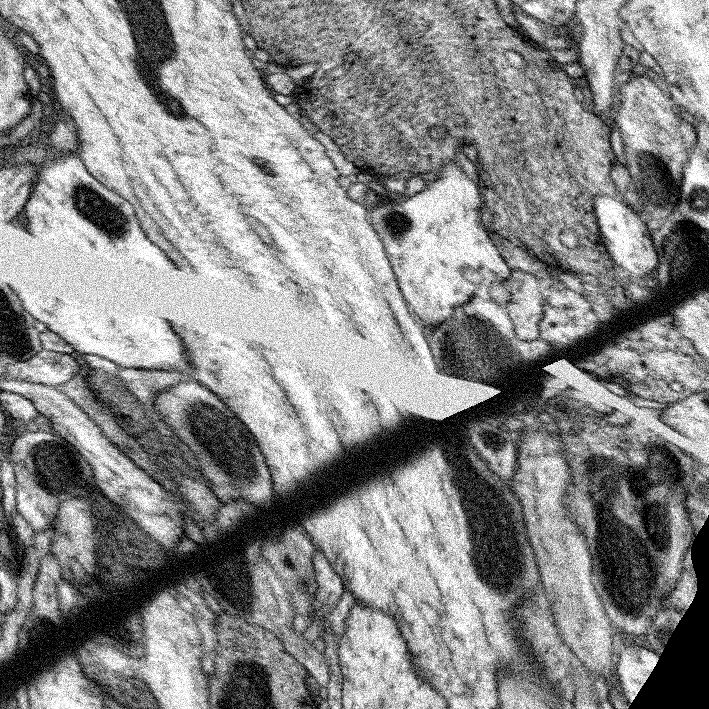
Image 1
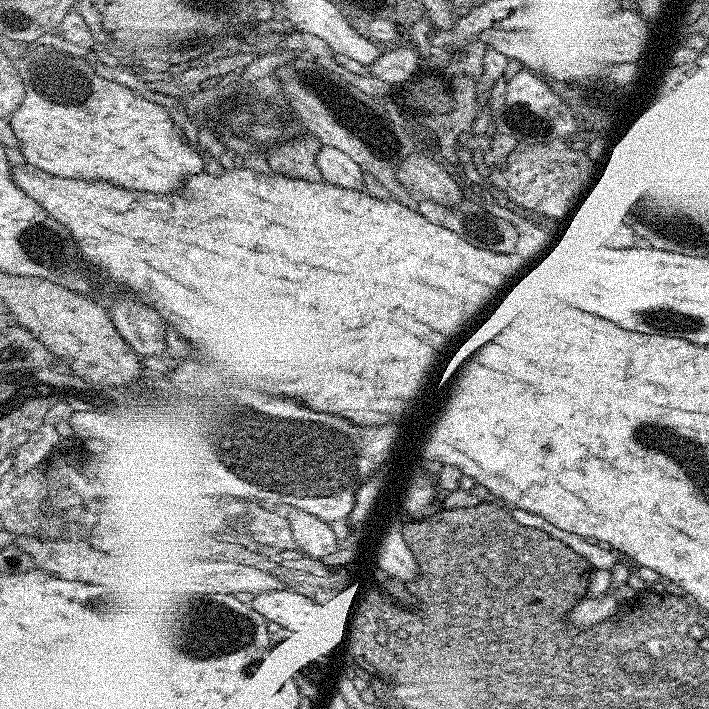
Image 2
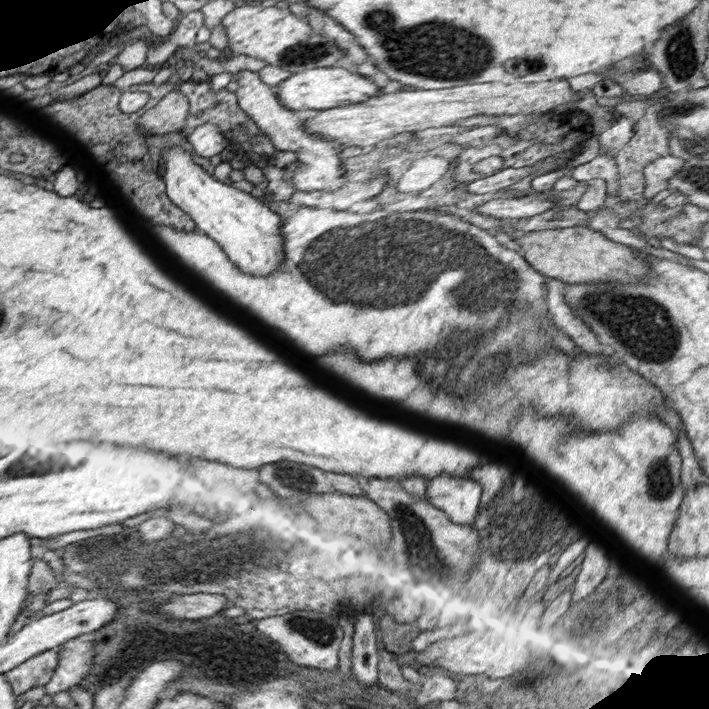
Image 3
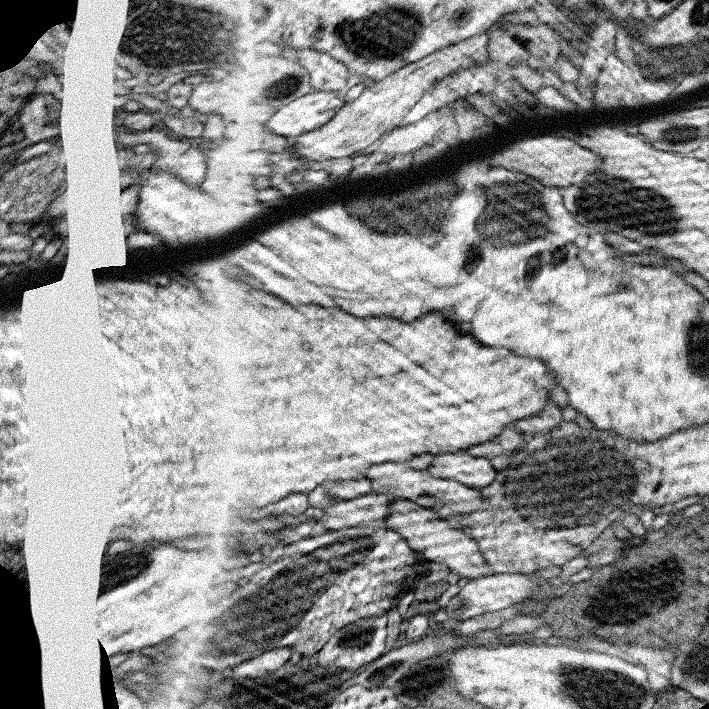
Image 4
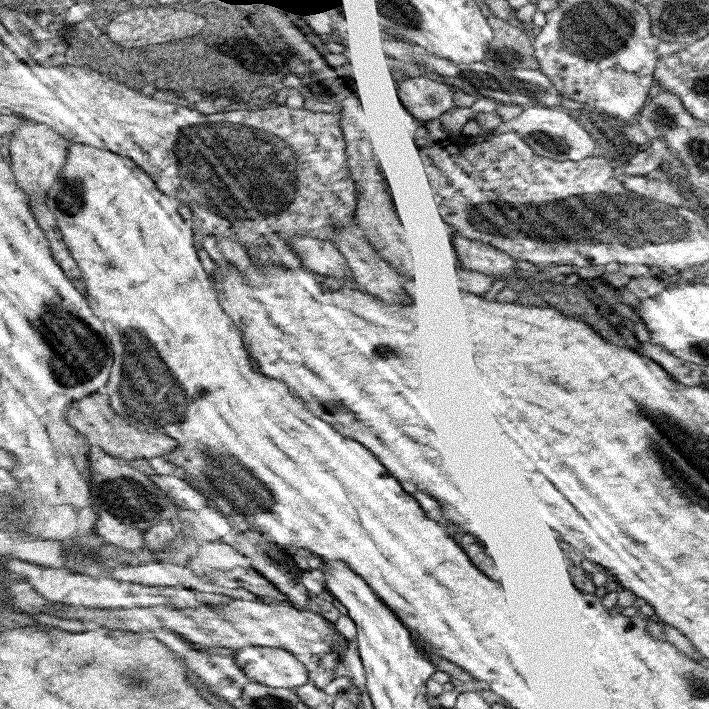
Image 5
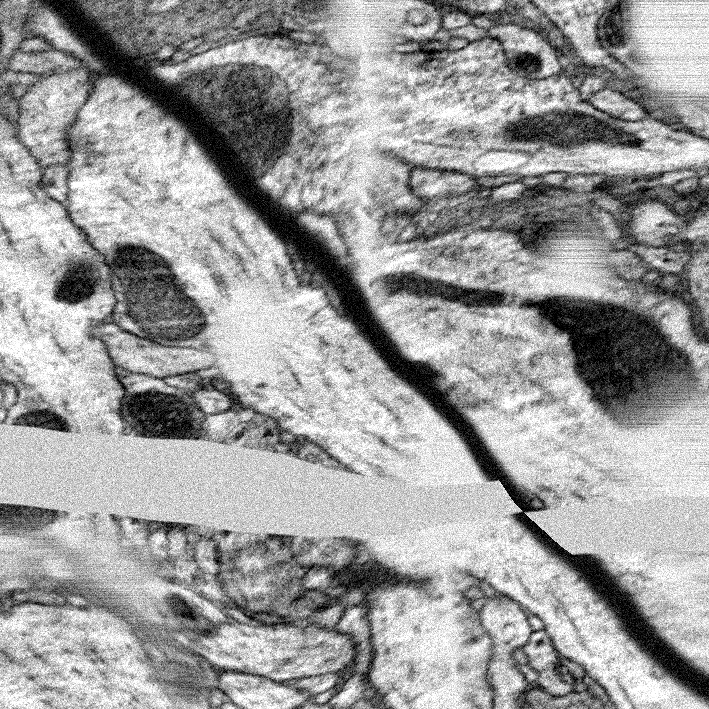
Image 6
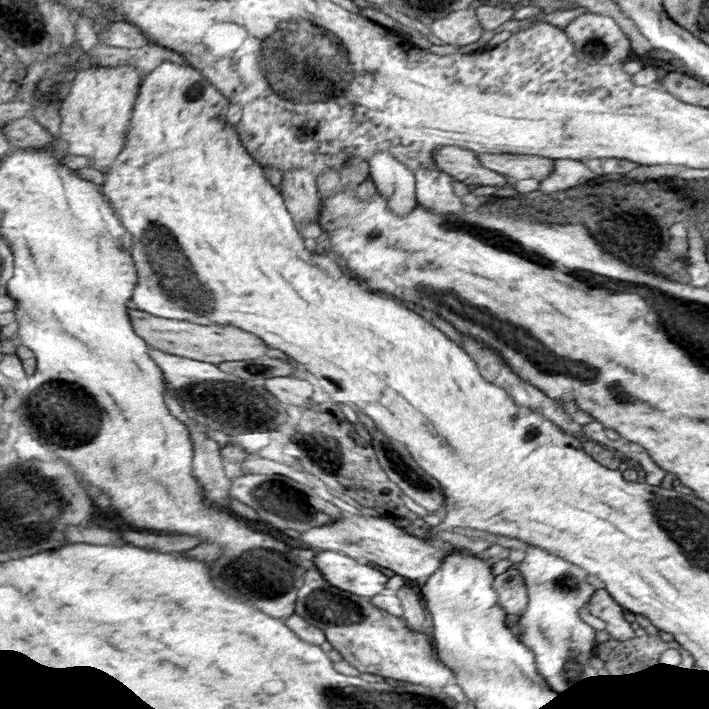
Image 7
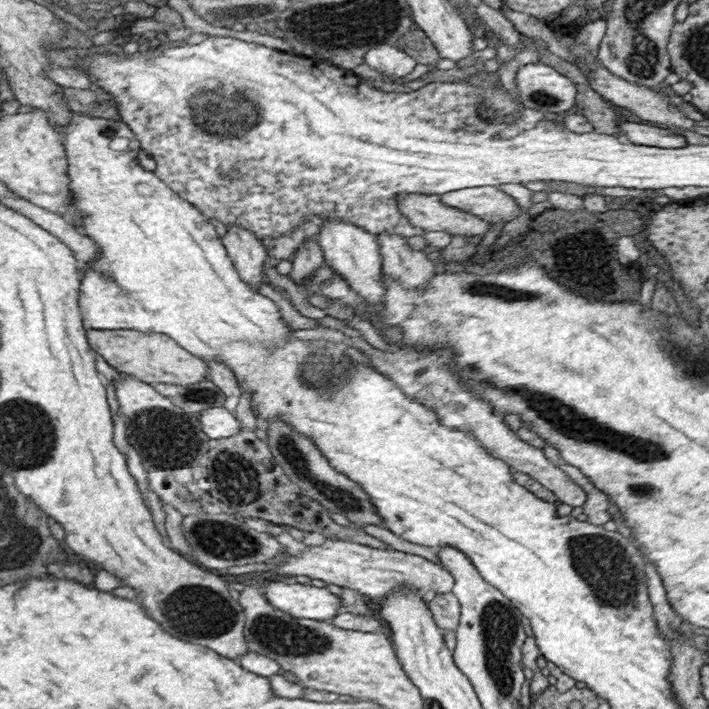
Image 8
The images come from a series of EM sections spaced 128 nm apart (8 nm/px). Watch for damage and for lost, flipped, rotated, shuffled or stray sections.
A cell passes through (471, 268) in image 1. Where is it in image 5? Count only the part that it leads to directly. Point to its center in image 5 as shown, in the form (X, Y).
(396, 677)

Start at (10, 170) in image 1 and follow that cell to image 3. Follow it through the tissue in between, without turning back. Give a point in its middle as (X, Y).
(0, 591)

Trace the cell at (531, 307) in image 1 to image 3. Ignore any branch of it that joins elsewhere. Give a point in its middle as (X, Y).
(318, 172)

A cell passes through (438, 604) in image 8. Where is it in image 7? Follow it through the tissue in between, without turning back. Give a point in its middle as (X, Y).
(514, 597)

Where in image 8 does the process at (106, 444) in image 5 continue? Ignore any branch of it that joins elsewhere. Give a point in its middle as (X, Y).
(149, 358)

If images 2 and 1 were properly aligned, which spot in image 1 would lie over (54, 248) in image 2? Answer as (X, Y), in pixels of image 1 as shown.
(513, 605)

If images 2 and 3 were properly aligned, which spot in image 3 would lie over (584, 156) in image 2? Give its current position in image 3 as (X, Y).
(241, 593)

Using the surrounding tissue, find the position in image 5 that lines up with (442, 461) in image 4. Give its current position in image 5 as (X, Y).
(320, 255)

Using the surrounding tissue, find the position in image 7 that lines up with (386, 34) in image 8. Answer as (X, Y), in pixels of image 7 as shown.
(454, 11)

